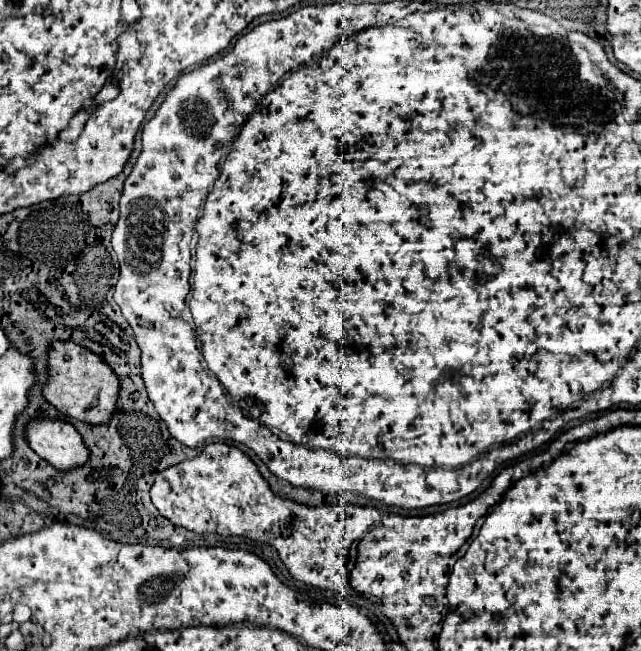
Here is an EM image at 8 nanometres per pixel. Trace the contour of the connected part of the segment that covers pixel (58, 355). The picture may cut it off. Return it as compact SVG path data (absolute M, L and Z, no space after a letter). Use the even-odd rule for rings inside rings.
M53 341L49 347L49 361L47 361L49 379L43 385L43 397L63 415L85 421L85 423L105 423L111 419L111 413L117 405L119 395L119 379L95 353L83 349L81 345L73 345L71 341Z

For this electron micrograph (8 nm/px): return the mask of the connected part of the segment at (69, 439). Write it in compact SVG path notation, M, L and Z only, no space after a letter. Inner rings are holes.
M31 419L25 427L25 439L29 447L55 469L73 469L89 457L75 427L63 419Z

